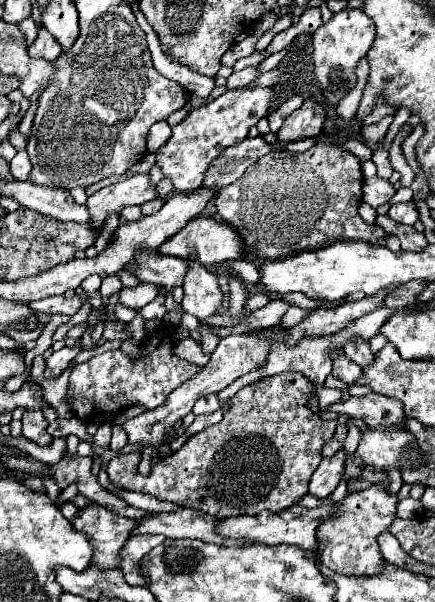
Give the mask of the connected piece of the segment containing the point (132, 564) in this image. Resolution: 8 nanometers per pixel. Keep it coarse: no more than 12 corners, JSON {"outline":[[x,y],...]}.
{"outline":[[130,536],[120,550],[120,570],[132,586],[146,586],[140,560],[164,536]]}

